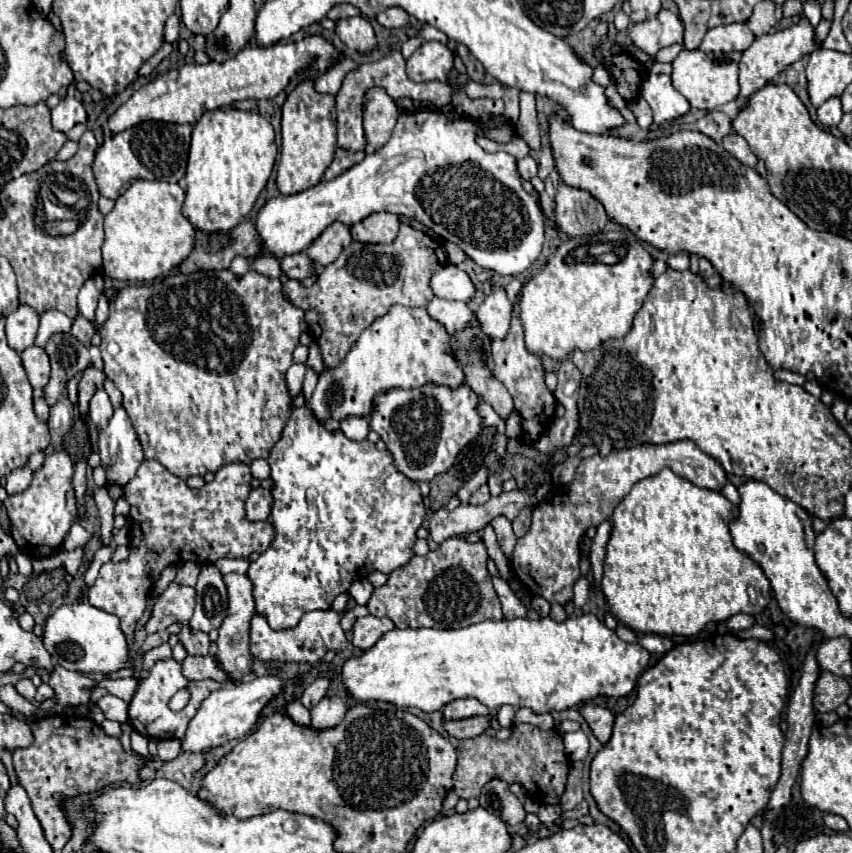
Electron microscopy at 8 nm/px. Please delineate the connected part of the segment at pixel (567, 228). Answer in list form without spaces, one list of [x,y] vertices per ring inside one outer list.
[[[558,184],[556,190],[556,224],[568,236],[590,236],[598,234],[608,216],[604,206],[586,190]]]

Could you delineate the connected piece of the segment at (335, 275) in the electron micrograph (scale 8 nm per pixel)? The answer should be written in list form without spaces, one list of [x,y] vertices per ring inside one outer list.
[[[400,224],[398,248],[394,244],[352,242],[336,262],[320,270],[318,280],[310,288],[298,280],[288,280],[282,292],[290,304],[304,310],[308,332],[322,350],[324,366],[336,368],[356,344],[358,336],[394,304],[426,306],[434,298],[430,280],[446,266],[446,260],[446,252],[436,240],[408,224]]]

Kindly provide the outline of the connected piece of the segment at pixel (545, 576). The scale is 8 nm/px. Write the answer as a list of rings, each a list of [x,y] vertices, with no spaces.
[[[690,440],[658,446],[630,446],[612,450],[608,456],[594,454],[582,458],[582,462],[576,468],[574,480],[564,492],[564,496],[552,496],[540,502],[538,508],[534,508],[532,526],[528,534],[522,540],[518,540],[516,550],[510,558],[514,574],[530,588],[532,594],[538,594],[540,586],[540,594],[548,602],[566,604],[568,600],[572,600],[572,586],[580,578],[580,538],[586,534],[588,528],[598,526],[604,518],[608,518],[636,482],[648,476],[656,476],[664,466],[668,466],[674,474],[690,480],[698,488],[720,490],[728,480],[724,468]]]

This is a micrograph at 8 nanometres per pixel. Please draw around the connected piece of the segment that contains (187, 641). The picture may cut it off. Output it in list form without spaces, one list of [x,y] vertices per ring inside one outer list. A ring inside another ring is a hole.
[[[184,624],[178,636],[180,636],[180,642],[184,644],[184,648],[188,650],[188,654],[198,654],[198,656],[208,654],[210,638],[208,638],[206,632],[192,630],[188,624]],[[185,629],[186,632],[184,632]]]

